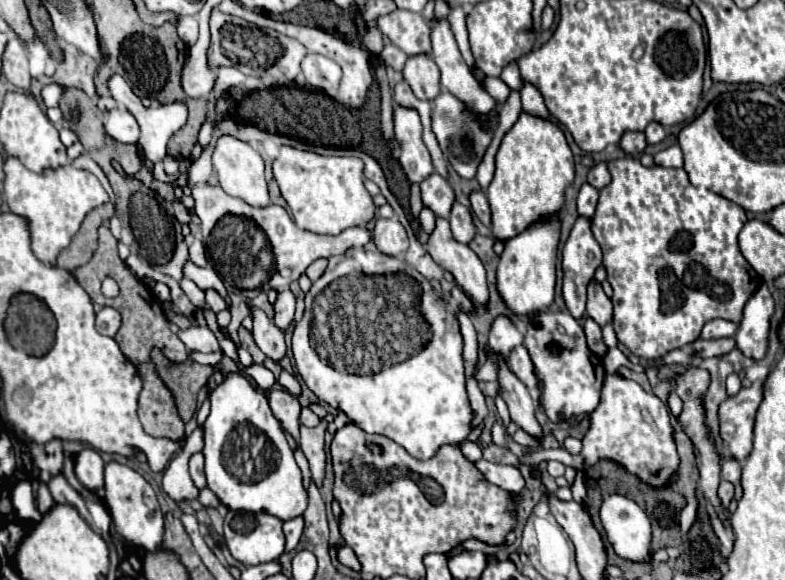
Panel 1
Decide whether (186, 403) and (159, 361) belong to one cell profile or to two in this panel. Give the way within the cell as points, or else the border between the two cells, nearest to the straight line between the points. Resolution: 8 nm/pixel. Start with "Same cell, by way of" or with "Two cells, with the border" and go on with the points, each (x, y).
Same cell, by way of (171, 382)

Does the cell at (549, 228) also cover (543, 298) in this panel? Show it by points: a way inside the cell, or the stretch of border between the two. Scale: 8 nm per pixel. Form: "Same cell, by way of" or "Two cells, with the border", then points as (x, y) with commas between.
Same cell, by way of (527, 259), (532, 275)

